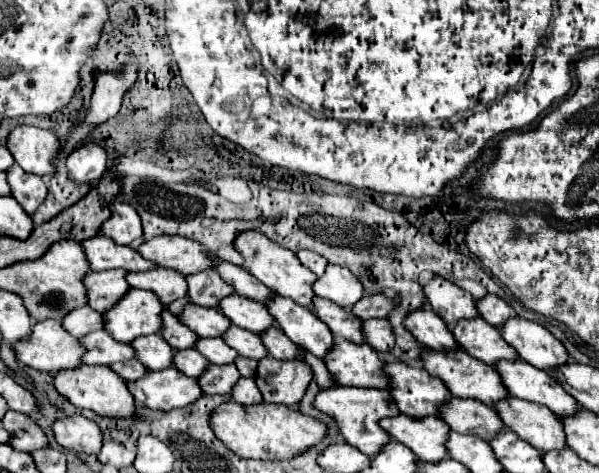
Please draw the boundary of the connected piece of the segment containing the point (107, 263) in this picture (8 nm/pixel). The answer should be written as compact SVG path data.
M100 234L96 238L84 240L82 246L94 272L114 270L114 268L122 268L126 272L142 272L142 270L158 268L154 262L138 254L138 250L130 246L120 246L114 240L100 236Z

